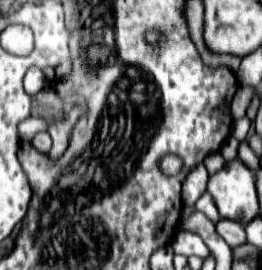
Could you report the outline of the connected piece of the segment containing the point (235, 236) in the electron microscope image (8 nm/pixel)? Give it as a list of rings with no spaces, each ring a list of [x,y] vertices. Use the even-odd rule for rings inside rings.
[[[219,219],[217,223],[217,233],[231,245],[231,247],[239,247],[246,242],[245,225],[233,219]]]

